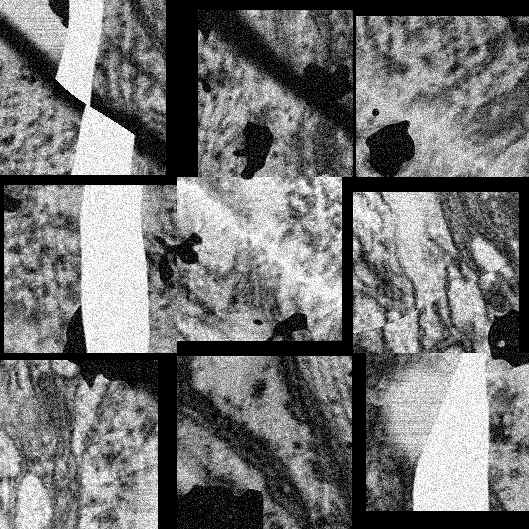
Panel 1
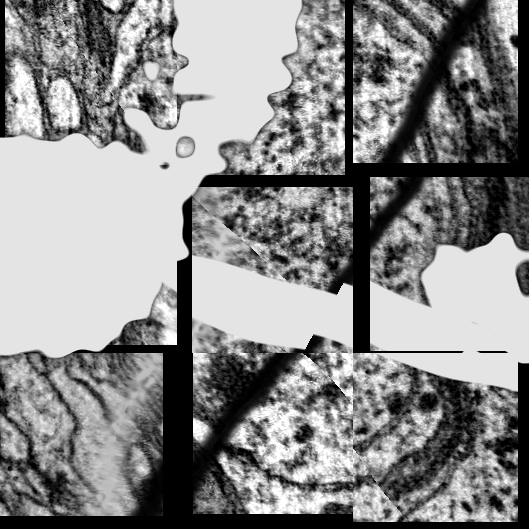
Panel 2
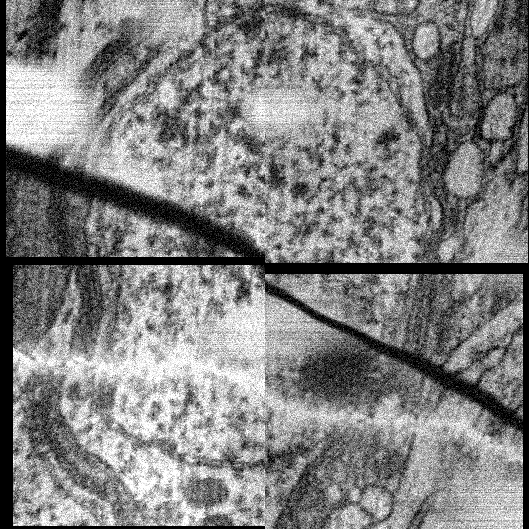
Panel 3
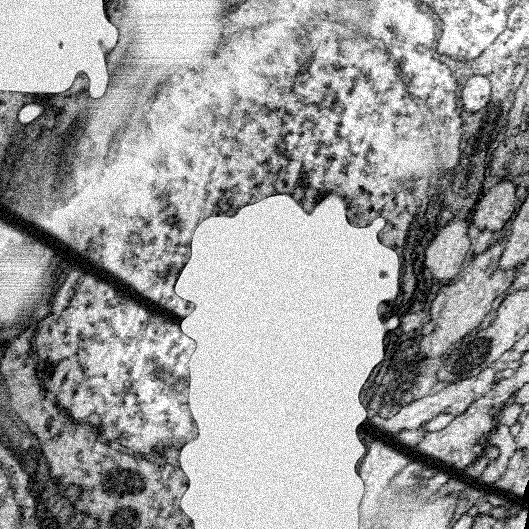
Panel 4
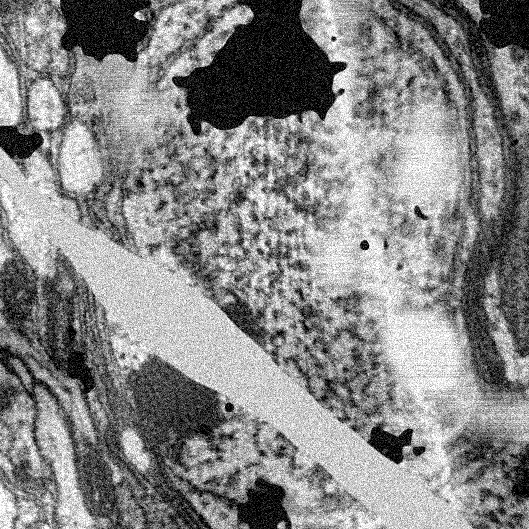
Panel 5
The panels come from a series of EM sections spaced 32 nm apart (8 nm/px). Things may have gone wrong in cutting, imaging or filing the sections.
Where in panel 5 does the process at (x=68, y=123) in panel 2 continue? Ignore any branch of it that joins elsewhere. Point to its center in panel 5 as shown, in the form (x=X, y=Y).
(x=44, y=102)

